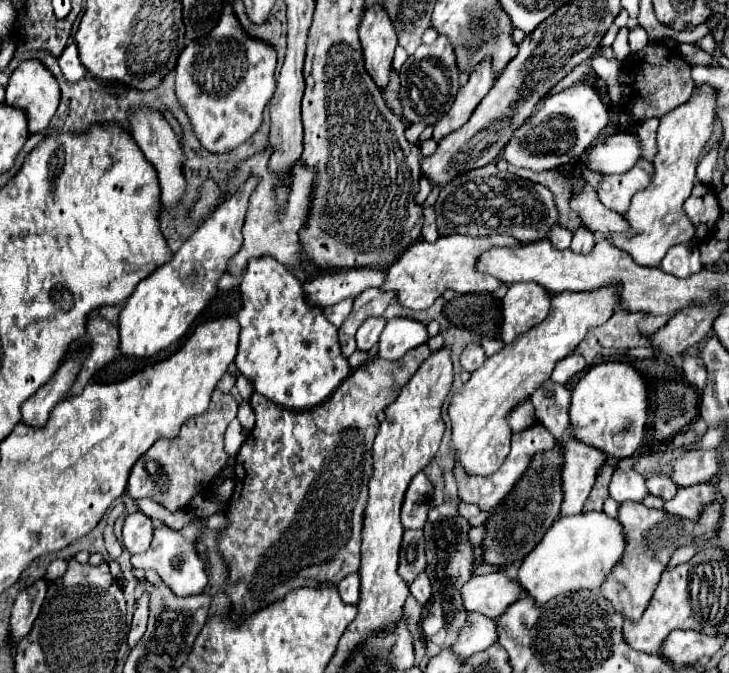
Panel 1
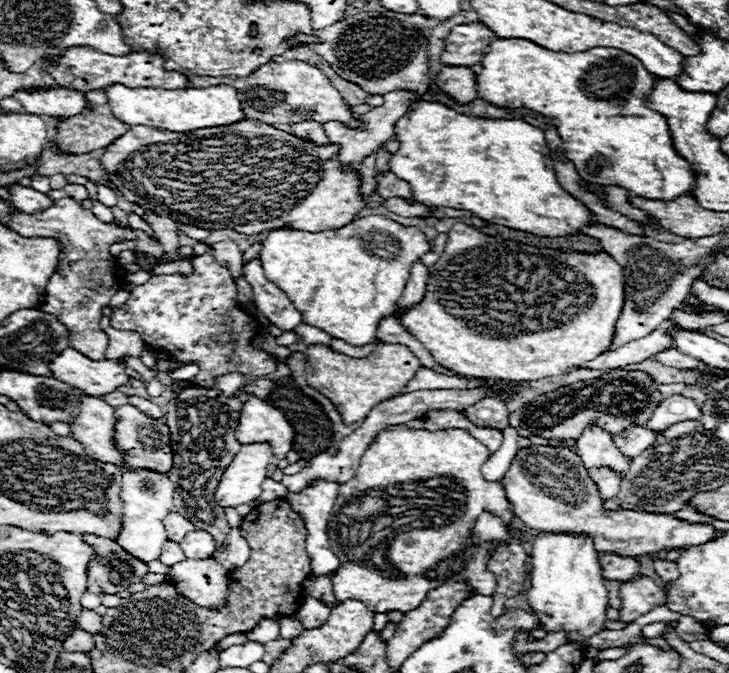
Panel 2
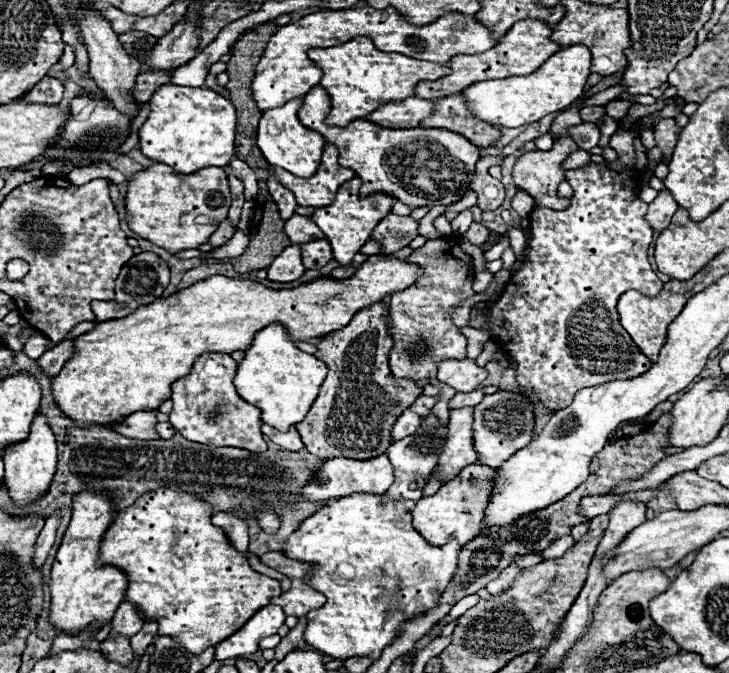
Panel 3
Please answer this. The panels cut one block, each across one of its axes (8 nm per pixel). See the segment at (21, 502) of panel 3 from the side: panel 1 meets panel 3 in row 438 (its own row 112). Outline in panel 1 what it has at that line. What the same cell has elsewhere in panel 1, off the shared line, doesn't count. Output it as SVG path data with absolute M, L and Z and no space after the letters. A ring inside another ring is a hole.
M26 60L12 72L4 102L8 102L8 106L12 108L22 108L26 112L28 130L30 134L34 134L34 132L42 132L48 128L58 108L58 100L60 100L60 88L58 88L56 78L46 70L44 64L40 64L40 60Z

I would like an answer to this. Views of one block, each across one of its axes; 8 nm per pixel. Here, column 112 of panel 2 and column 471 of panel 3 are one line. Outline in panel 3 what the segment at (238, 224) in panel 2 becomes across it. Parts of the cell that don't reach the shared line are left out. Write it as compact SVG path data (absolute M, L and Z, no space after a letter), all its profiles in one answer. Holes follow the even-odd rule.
M316 86L304 96L304 106L298 110L300 122L324 136L328 144L338 148L338 162L344 168L352 168L362 180L360 198L384 192L404 202L406 206L448 206L458 202L476 174L476 162L480 148L464 136L456 136L442 128L382 128L368 120L354 120L346 127L326 126L324 118L330 112L330 96L324 88ZM354 146L354 148L348 148Z

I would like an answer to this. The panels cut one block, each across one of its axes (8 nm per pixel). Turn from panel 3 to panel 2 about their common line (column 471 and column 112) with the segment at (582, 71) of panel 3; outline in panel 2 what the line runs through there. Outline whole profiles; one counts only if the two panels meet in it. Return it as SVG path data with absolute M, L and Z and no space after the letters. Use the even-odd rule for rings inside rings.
M114 84L106 88L110 108L114 116L130 126L142 124L150 128L164 128L170 132L192 132L200 128L228 126L244 120L242 104L238 100L238 90L228 84L210 88L186 88L186 90L164 90L164 88L128 88Z

